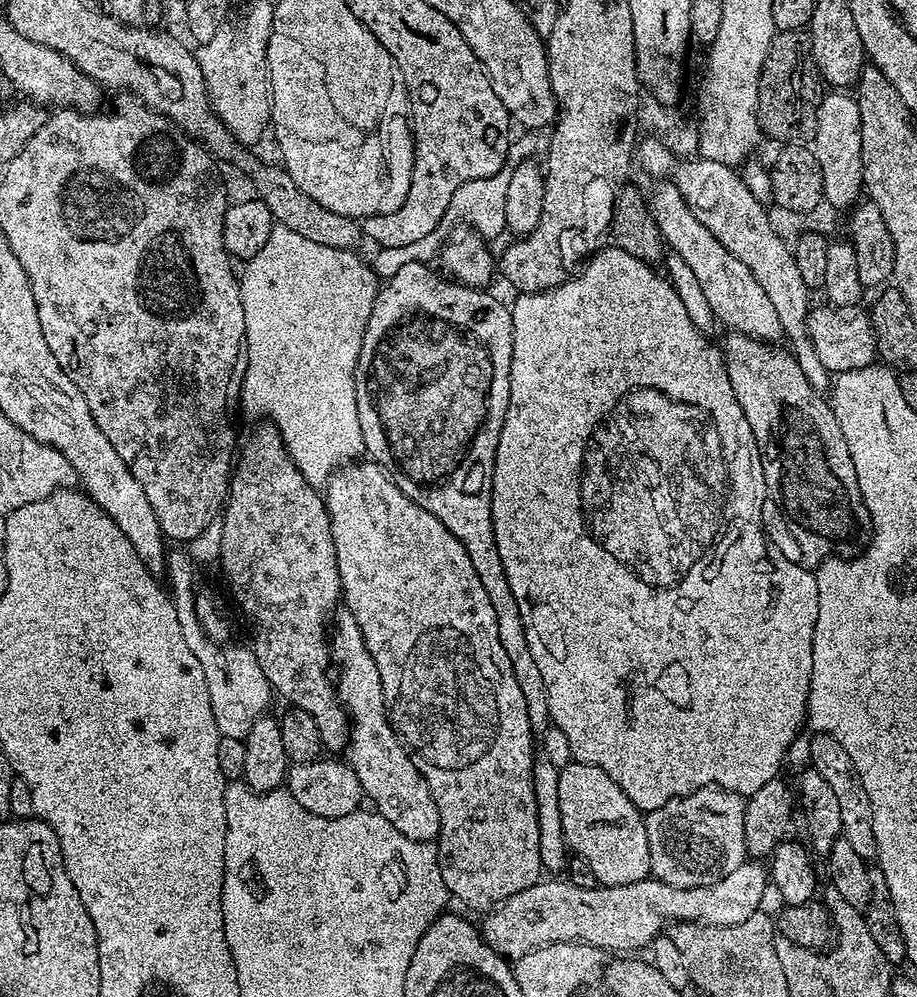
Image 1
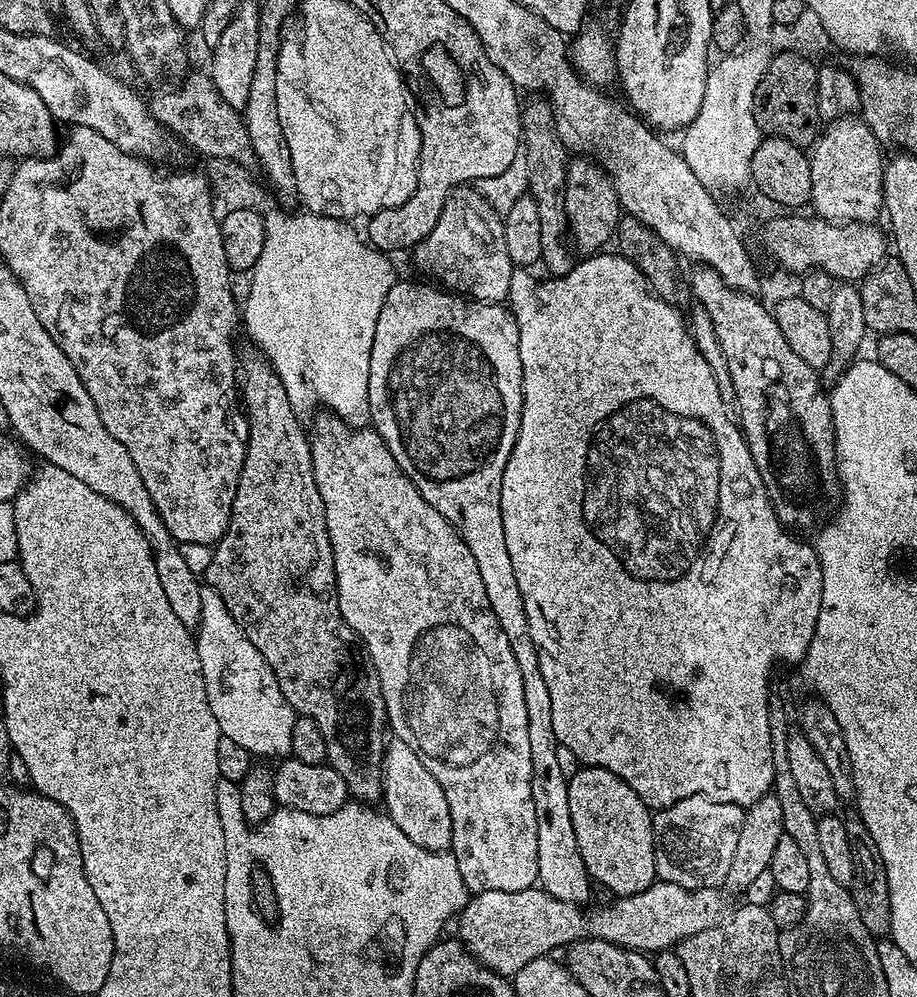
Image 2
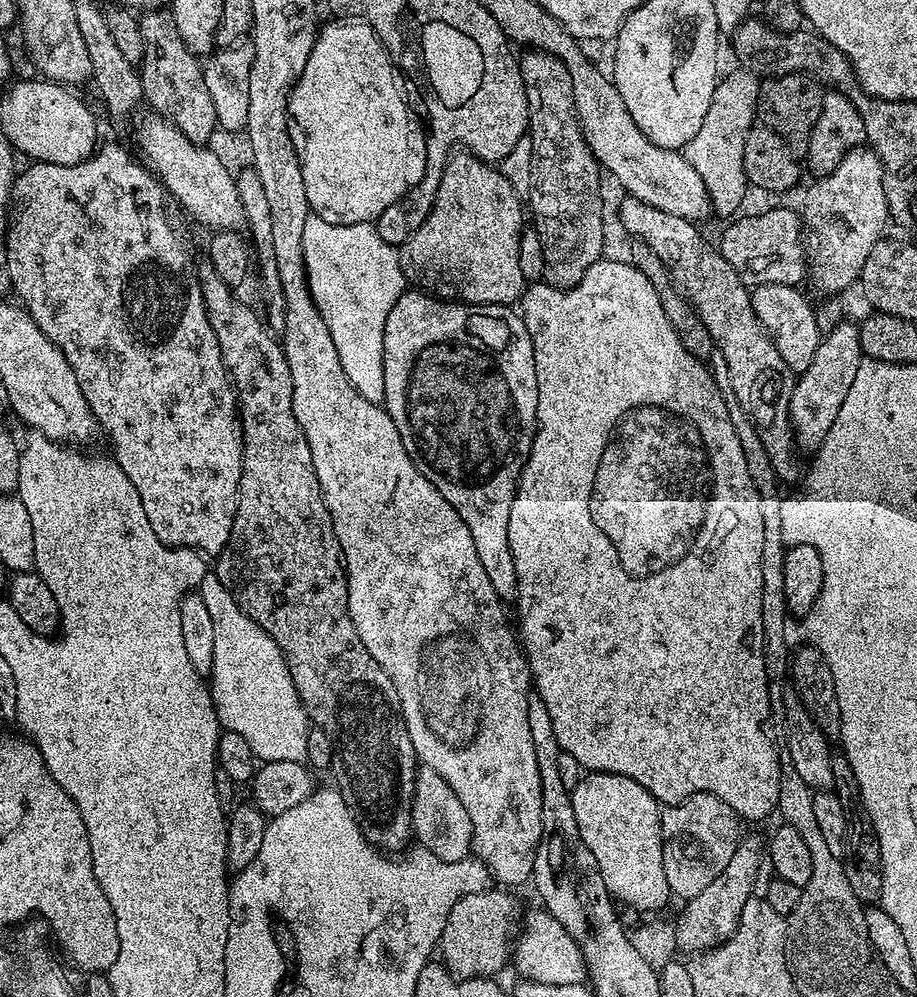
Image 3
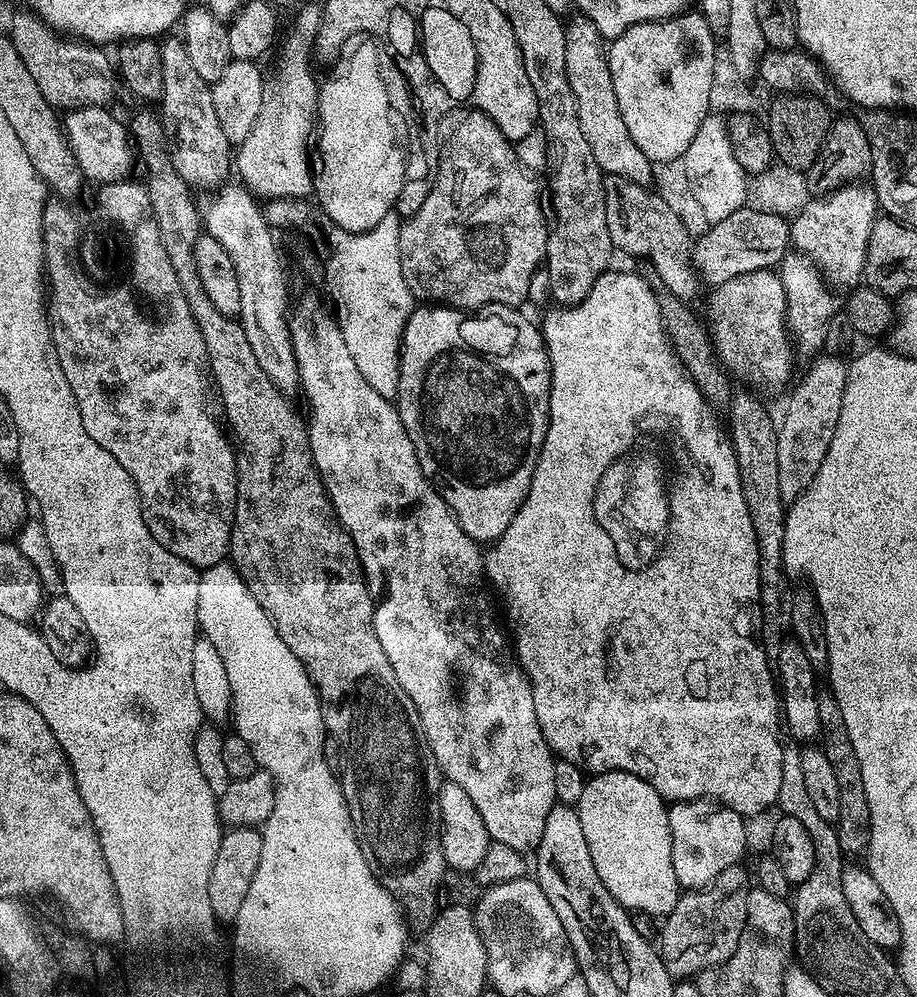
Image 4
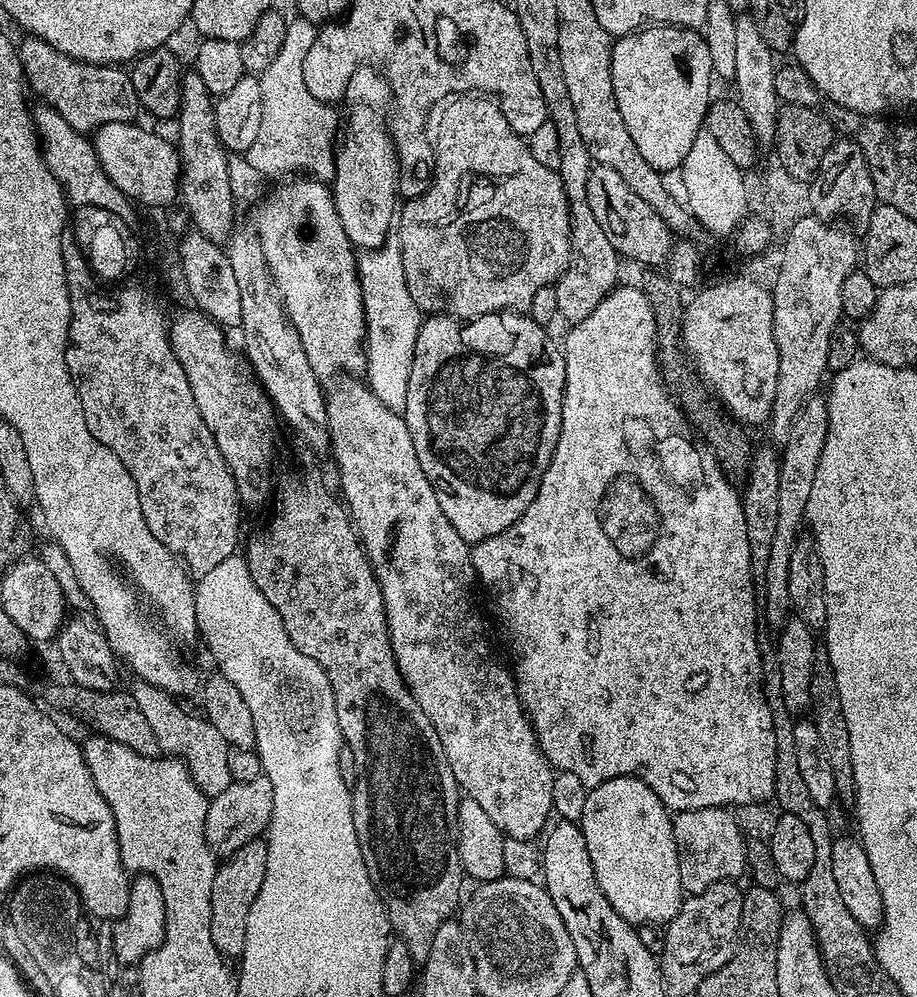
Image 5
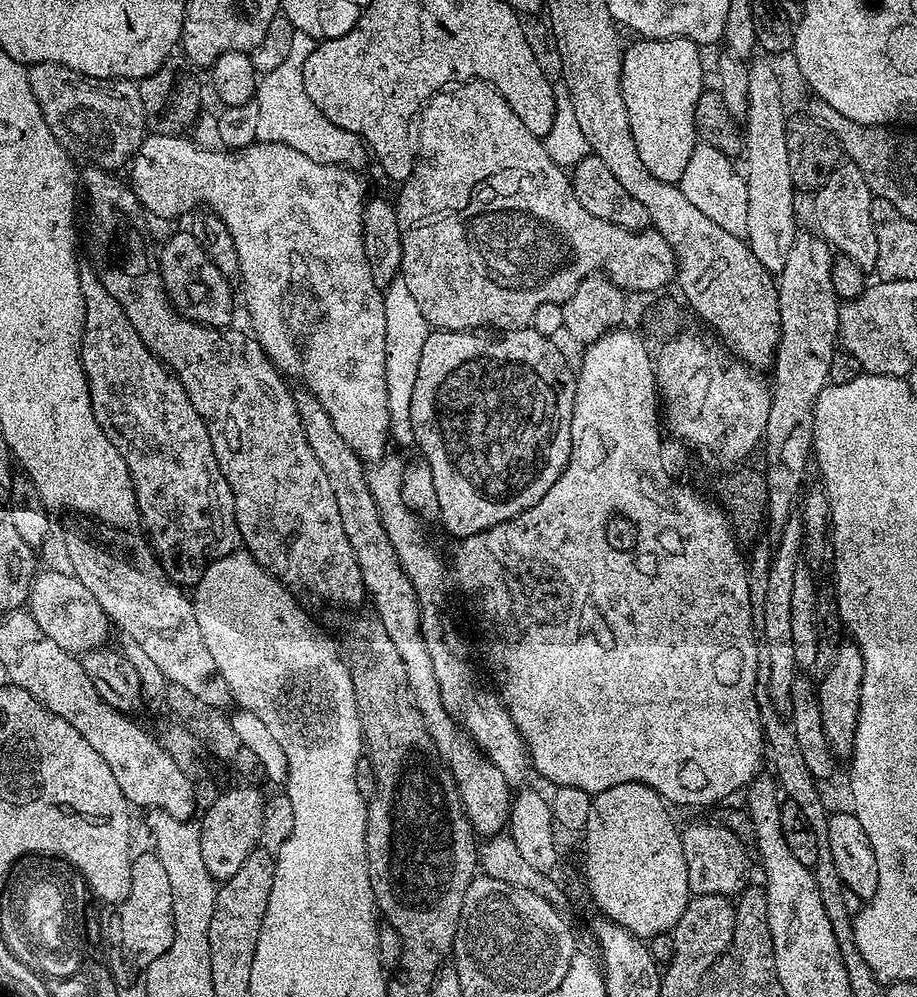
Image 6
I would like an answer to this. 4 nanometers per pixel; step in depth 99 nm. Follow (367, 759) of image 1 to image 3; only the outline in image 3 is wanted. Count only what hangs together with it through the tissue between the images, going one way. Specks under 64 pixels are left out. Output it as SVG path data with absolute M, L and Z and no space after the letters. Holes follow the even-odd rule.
M421 767L416 773L416 789L412 795L412 832L418 841L419 847L430 850L434 860L458 862L459 860L469 859L472 852L470 814L466 814L462 802L458 802L458 794L454 794L454 790L450 790L450 786L442 778L442 774L425 767Z

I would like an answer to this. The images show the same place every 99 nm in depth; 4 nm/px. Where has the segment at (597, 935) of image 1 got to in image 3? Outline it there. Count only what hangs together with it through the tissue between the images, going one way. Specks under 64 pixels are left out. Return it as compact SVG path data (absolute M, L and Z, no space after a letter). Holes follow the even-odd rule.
M489 890L466 894L466 898L454 902L454 910L450 910L450 918L446 918L438 956L444 967L461 980L495 977L495 972L502 971L507 960L509 963L514 948L512 923L516 920L516 900L508 893L511 891L500 891L504 892Z

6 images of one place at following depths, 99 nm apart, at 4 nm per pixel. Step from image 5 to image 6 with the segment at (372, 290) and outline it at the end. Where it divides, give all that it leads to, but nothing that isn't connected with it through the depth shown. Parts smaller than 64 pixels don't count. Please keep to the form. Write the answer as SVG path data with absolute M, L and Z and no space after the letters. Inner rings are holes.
M397 278L383 289L386 310L386 406L390 410L390 436L404 448L416 443L410 426L410 398L414 395L414 378L418 378L418 361L422 358L422 346L426 346L429 326L418 310L410 289L402 278Z

